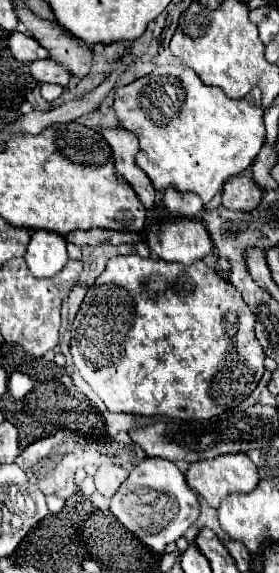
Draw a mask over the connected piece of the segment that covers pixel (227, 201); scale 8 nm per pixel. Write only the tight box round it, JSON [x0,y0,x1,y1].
[221,175,263,211]

